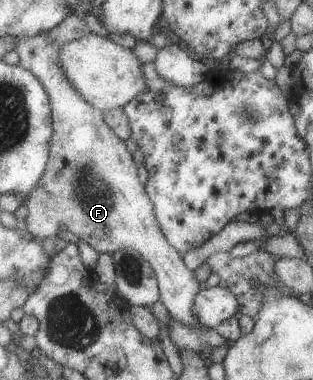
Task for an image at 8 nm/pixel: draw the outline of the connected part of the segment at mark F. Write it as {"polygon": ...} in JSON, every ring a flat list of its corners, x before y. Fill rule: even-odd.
{"polygon":[[50,32,38,36,23,36,18,39,16,49,19,63,29,68,43,82,50,95,52,115,54,117,54,137,52,139,50,161,46,173,35,186,34,193,27,200,28,215,24,228,29,230,41,241,47,237,57,240,59,227,68,228,80,240,87,242,98,253,112,253,121,248,136,248,139,253,153,266,160,281,161,301,170,311,170,315,179,321,192,325,203,326,194,313,194,301,199,295,203,284,193,277,193,271,185,263,183,255,177,251,167,239,158,220,154,201,150,198,146,186,139,181,139,166,131,151,115,130,109,127,104,118,105,112,89,103,79,93,67,77,61,63,60,53,65,44,55,39]]}

